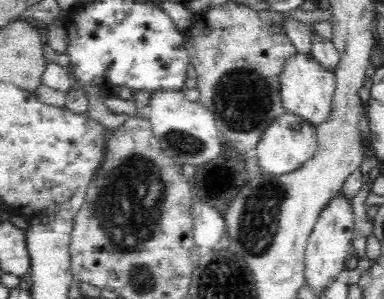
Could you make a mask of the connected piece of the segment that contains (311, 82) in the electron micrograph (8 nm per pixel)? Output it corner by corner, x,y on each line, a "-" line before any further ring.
299,53
282,72
281,98
286,113
300,117
316,129
324,126
334,112
335,74
325,70
313,55

